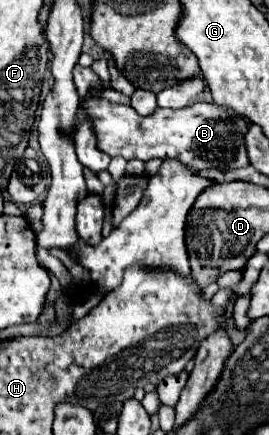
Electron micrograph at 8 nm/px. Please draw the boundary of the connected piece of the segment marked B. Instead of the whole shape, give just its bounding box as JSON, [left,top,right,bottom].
[77,98,249,170]

